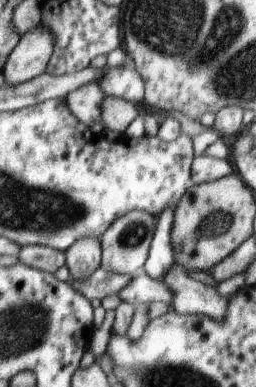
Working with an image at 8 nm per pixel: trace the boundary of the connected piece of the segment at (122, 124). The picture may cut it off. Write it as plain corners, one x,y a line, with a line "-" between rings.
104,94
104,100
99,105
99,109
101,124
116,134
122,134
128,124
138,115
135,103
126,102
108,94

